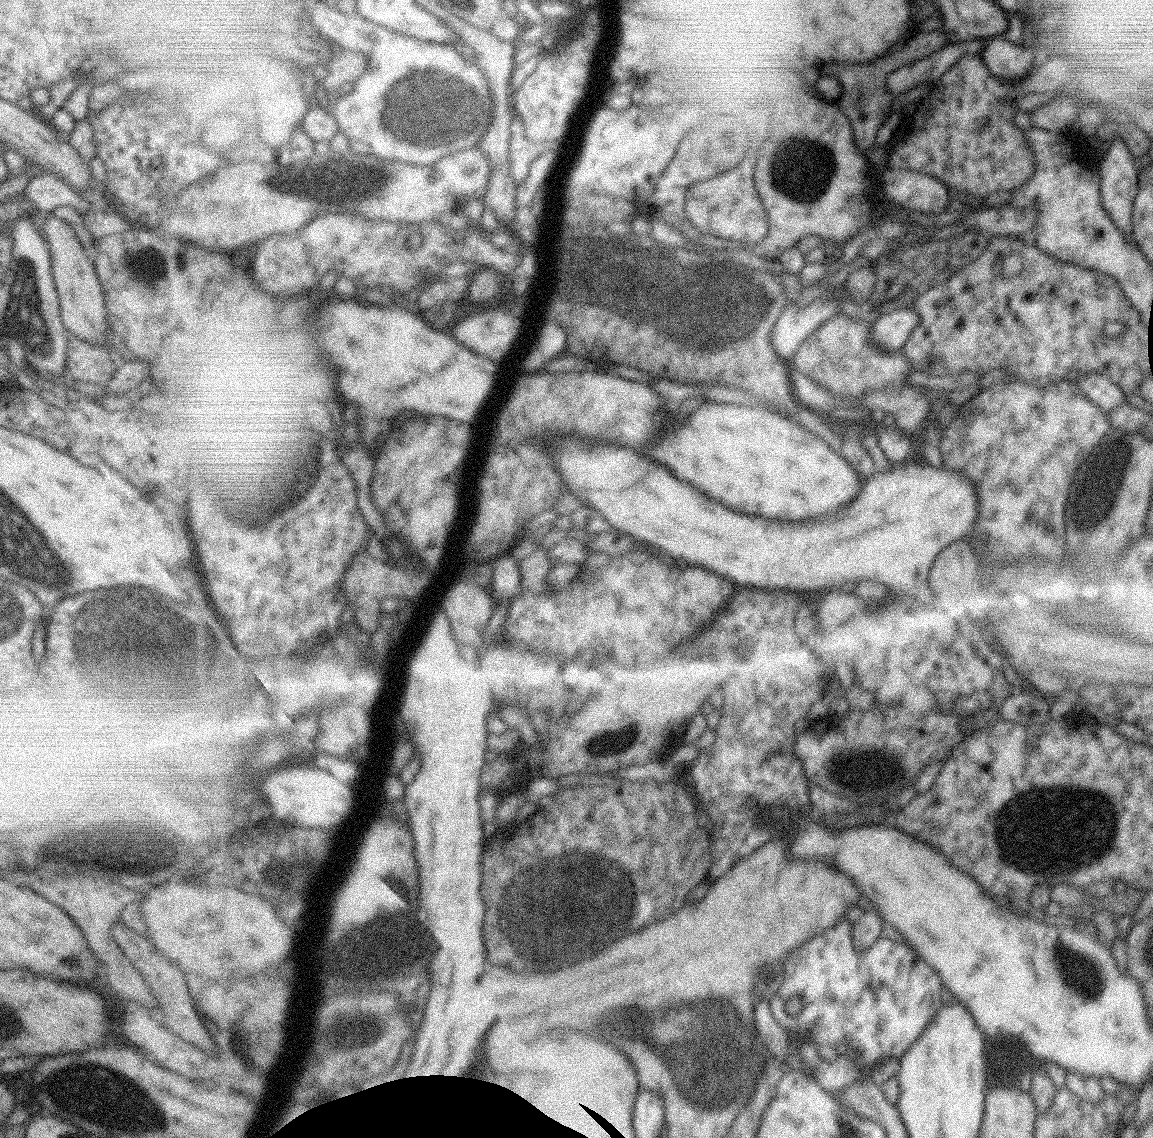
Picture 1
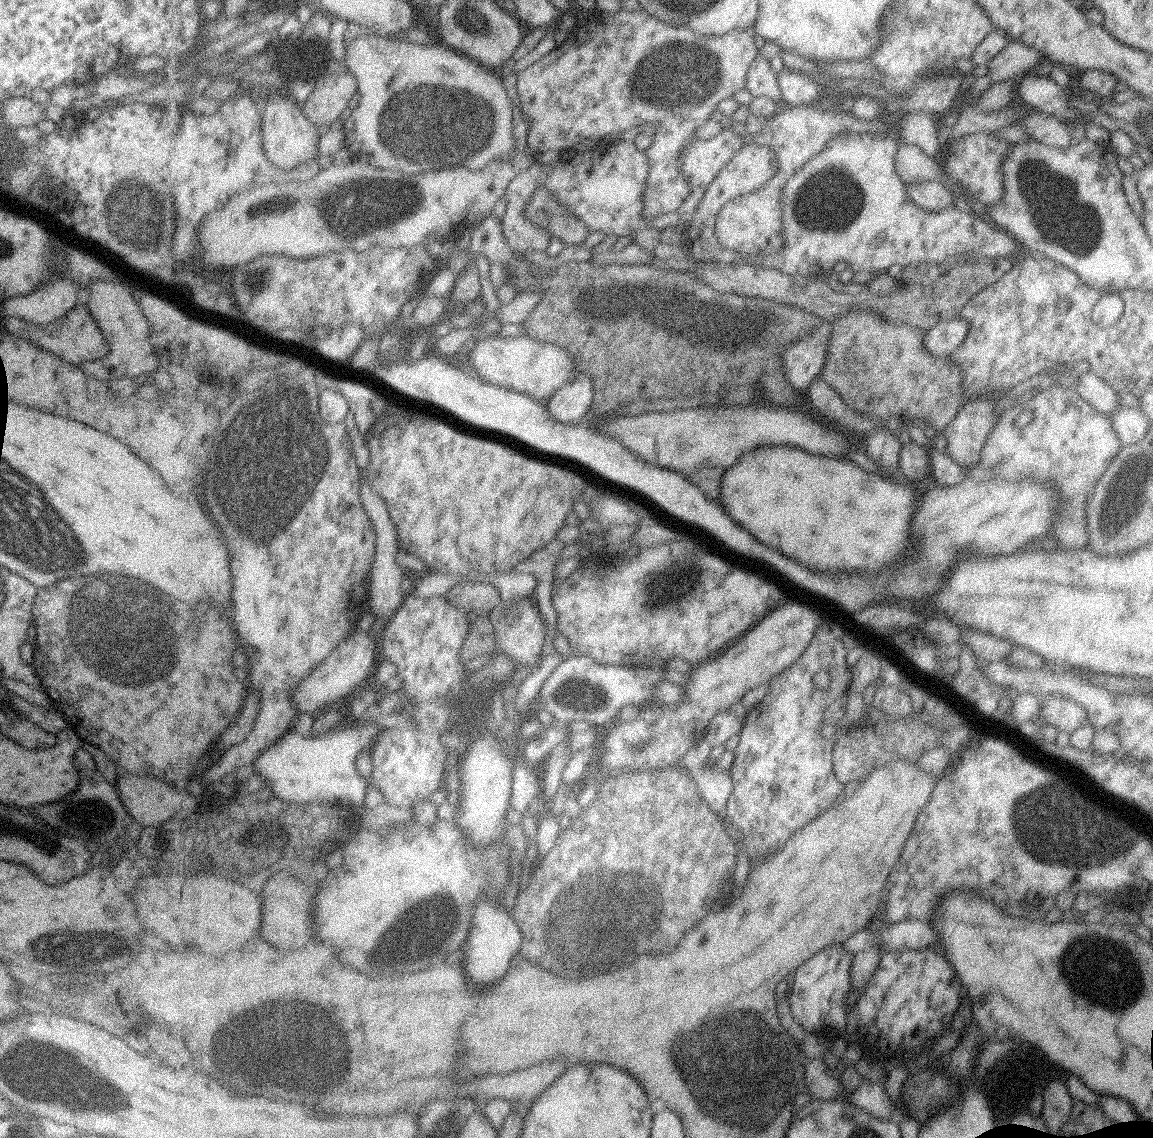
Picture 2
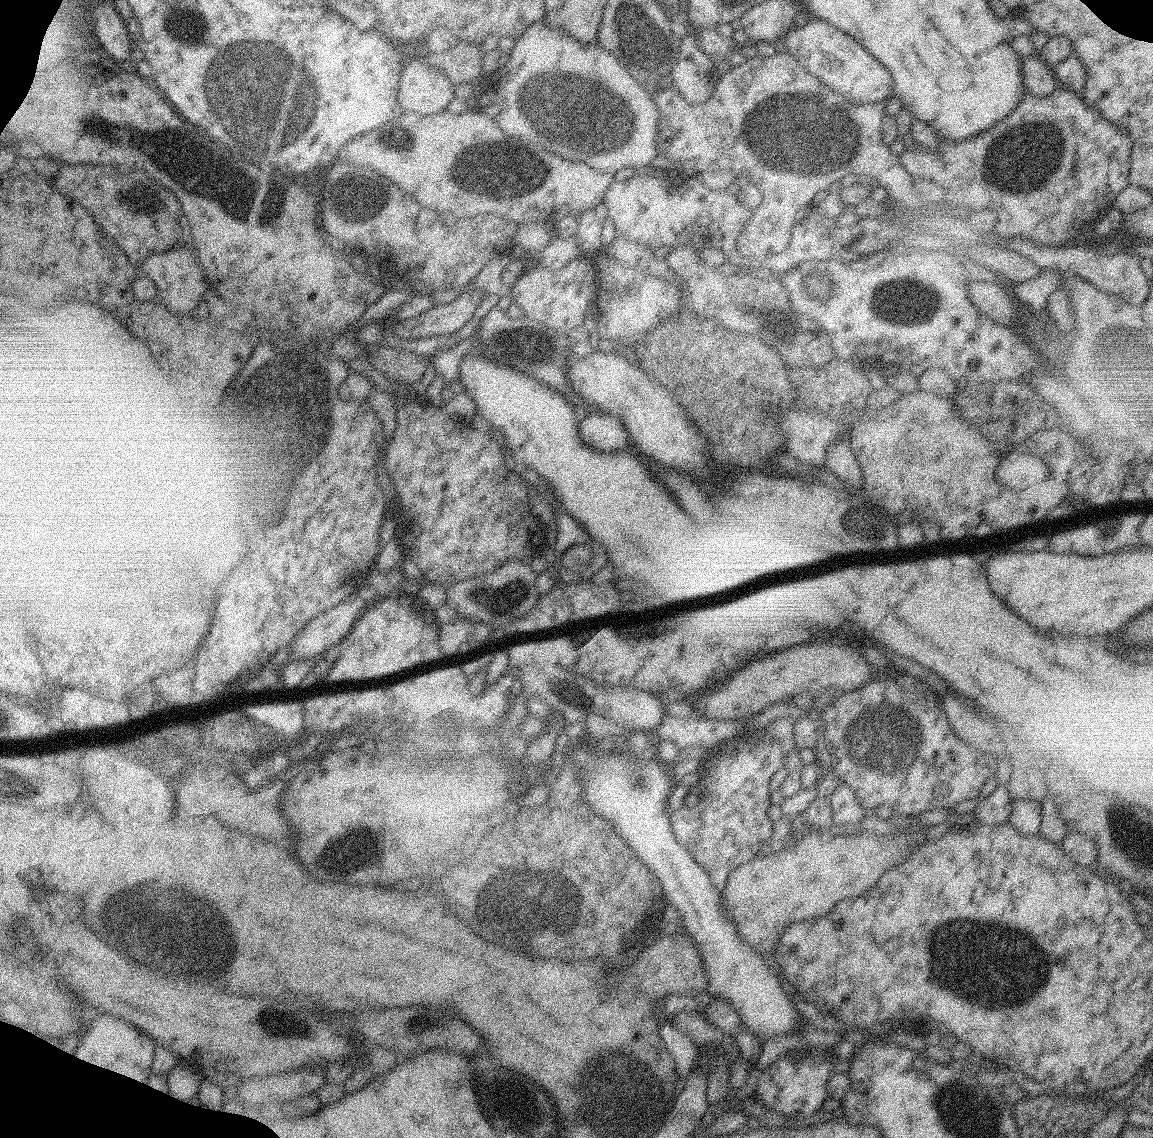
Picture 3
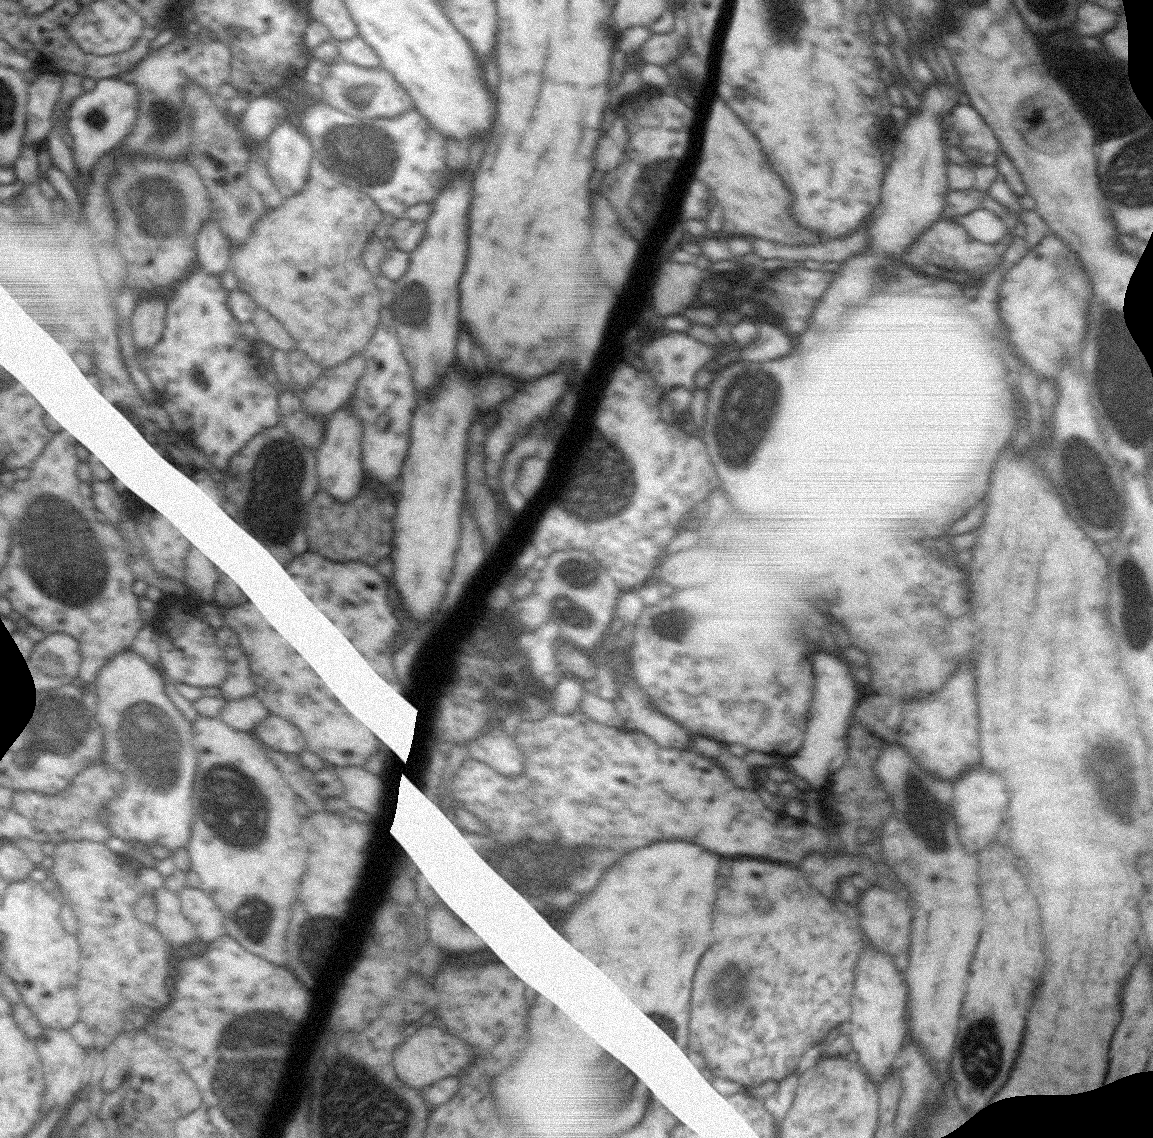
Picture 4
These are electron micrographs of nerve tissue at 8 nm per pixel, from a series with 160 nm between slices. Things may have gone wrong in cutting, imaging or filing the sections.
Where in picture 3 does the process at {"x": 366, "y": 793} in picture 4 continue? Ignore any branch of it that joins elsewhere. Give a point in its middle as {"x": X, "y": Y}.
{"x": 451, "y": 319}

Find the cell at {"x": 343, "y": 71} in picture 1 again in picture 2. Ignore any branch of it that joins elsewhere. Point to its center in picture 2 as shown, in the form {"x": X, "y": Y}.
{"x": 334, "y": 94}

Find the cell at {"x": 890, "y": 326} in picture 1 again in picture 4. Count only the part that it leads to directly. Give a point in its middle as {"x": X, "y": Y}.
{"x": 291, "y": 151}

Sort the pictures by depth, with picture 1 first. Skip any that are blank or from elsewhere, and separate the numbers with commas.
1, 2, 3, 4

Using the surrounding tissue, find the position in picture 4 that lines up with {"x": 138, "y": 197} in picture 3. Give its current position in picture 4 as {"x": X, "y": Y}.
{"x": 354, "y": 1121}

